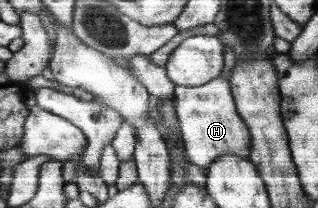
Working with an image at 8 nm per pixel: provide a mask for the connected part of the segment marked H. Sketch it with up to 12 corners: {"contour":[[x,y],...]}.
{"contour":[[230,80],[175,87],[190,163],[249,159],[251,132]]}

